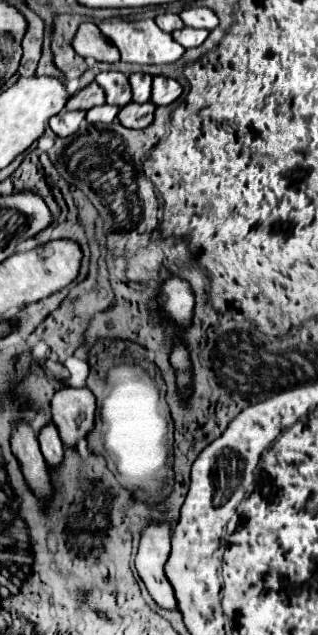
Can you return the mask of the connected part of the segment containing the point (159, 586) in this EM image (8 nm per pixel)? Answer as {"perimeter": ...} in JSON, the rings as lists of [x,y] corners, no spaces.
{"perimeter":[[[149,525],[143,529],[135,567],[143,579],[149,595],[161,609],[175,611],[177,599],[171,583],[165,575],[165,563],[169,559],[169,525]]]}

